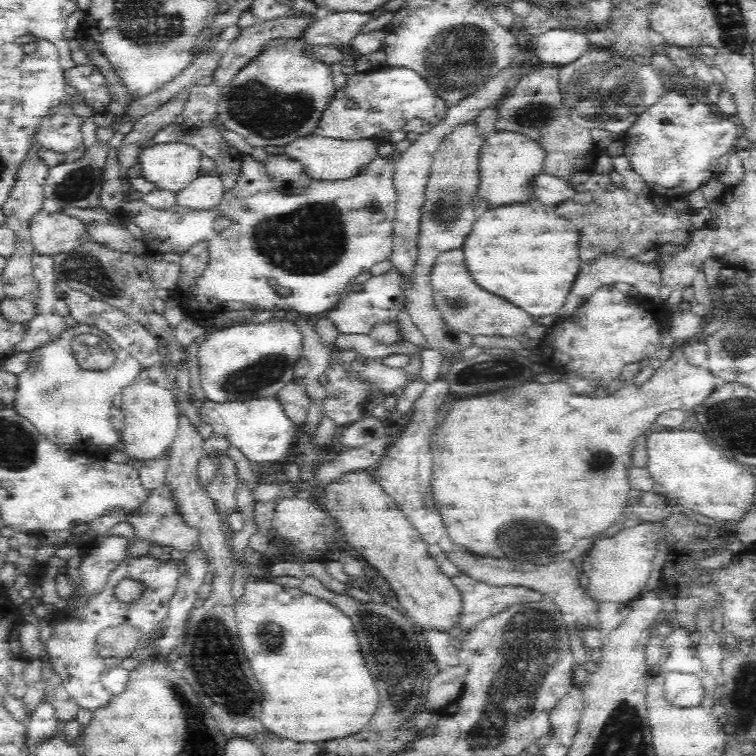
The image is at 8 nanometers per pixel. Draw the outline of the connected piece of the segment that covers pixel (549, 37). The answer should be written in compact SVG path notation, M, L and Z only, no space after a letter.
M552 28L552 30L547 30L544 34L540 34L535 40L529 42L529 44L536 51L537 58L546 66L552 65L558 67L566 66L578 60L580 56L589 52L591 49L584 34L574 32L573 30L564 30L564 28Z

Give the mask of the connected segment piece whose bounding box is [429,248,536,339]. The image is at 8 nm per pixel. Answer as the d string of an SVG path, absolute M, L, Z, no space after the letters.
M461 248L439 254L429 277L436 308L444 318L443 321L456 331L465 332L471 337L483 334L513 336L518 339L530 326L536 324L530 314L522 312L510 302L502 302L502 298L494 298L492 294L486 294L486 290L474 282L466 265L464 266L464 253Z

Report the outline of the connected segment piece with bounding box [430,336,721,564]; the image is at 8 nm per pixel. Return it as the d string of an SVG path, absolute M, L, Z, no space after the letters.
M697 336L686 338L686 340L675 341L671 348L671 356L662 363L661 367L654 370L652 378L645 384L636 385L632 383L621 384L613 396L580 396L574 394L570 384L566 382L550 382L550 384L540 384L538 382L528 382L524 386L514 386L514 388L504 388L502 392L494 392L488 396L478 396L478 398L468 398L468 400L458 400L454 402L452 410L448 416L440 420L437 429L430 438L430 453L432 462L431 491L434 494L434 504L436 510L442 514L442 521L447 531L447 546L456 549L470 551L482 557L506 559L516 564L523 561L534 563L536 558L544 556L554 556L558 552L568 552L580 538L590 538L594 534L604 532L612 524L618 522L618 518L623 520L622 512L626 508L629 492L628 469L633 467L631 452L634 440L642 434L646 434L656 418L668 410L679 409L681 412L692 412L701 406L712 392L721 383L707 368L692 366L686 359L684 348L690 343L699 342Z

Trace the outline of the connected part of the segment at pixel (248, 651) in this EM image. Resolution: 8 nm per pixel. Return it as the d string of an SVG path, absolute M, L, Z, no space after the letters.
M252 577L248 584L245 584L242 596L235 602L235 619L237 620L237 633L243 653L246 654L246 658L250 662L250 668L252 668L256 680L262 686L259 721L266 730L285 740L324 743L327 740L352 736L352 734L360 732L370 722L372 714L378 708L378 690L376 690L376 684L374 684L374 680L372 680L372 676L370 676L370 672L368 672L368 668L364 664L360 644L358 644L359 637L356 634L353 620L348 618L339 608L332 606L327 600L306 594L301 588L286 588L286 586L275 583L272 580L254 582L254 577Z

